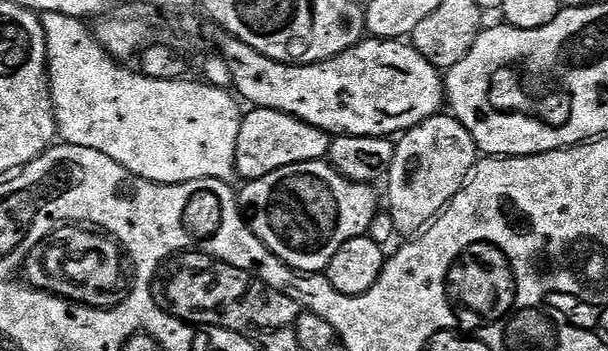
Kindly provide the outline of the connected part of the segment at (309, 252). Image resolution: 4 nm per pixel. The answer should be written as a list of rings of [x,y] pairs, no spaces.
[[[310,161],[309,163],[299,163],[298,165],[286,165],[286,169],[278,169],[274,173],[266,173],[266,177],[258,177],[245,182],[243,186],[244,188],[239,188],[238,191],[238,202],[245,223],[258,237],[258,241],[266,244],[293,271],[303,271],[305,273],[327,272],[334,253],[338,253],[338,249],[342,249],[342,245],[346,245],[346,241],[350,241],[354,237],[368,235],[371,232],[372,222],[376,219],[376,187],[367,183],[355,183],[352,180],[348,180],[342,173],[336,171],[328,161]]]

